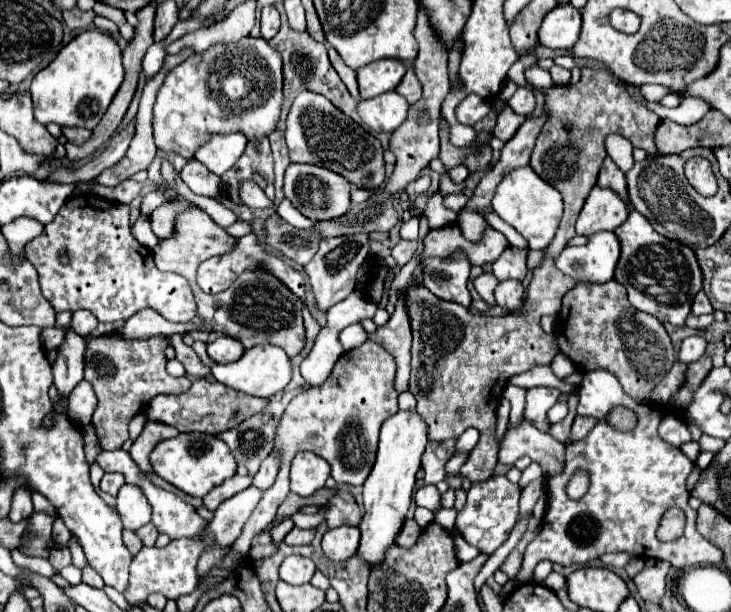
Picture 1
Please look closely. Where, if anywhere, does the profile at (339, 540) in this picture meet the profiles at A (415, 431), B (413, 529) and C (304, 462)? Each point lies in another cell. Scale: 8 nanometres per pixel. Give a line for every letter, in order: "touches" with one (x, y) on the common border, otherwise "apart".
A: touches (360, 538)
B: apart
C: apart

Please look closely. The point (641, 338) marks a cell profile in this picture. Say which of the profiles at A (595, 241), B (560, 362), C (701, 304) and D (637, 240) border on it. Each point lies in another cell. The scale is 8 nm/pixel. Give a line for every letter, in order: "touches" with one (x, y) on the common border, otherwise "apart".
A: touches (594, 283)
B: touches (569, 359)
C: apart
D: touches (633, 305)

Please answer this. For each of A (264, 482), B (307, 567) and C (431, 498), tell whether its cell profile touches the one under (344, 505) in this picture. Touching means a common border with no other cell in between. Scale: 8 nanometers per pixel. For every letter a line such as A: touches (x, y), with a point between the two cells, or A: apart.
A: apart
B: apart
C: apart

